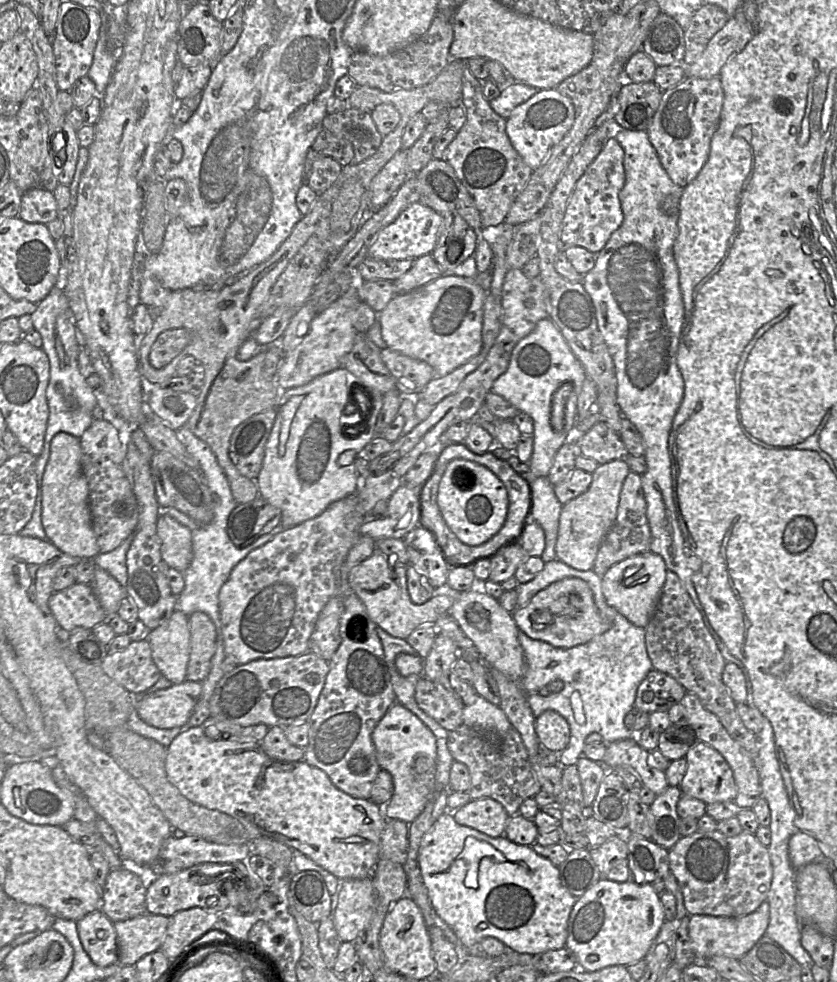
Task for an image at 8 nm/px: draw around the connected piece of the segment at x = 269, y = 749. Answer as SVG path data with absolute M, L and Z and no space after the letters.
M270 728L259 744L264 753L273 760L297 762L304 759L305 749L294 746L288 741L285 728Z

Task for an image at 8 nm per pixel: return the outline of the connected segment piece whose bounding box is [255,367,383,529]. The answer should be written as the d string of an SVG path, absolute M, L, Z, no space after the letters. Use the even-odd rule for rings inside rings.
M343 367L319 375L306 385L280 392L275 408L275 422L266 443L261 470L255 480L259 495L281 511L280 527L289 529L312 519L321 514L332 502L357 492L361 480L356 477L355 465L340 466L338 458L342 452L347 450L353 450L357 454L361 453L364 447L376 436L376 420L382 405L383 394L359 385L358 378ZM349 404L358 405L359 414L362 417L361 422L365 420L358 434L355 430L344 432L342 426L342 413Z

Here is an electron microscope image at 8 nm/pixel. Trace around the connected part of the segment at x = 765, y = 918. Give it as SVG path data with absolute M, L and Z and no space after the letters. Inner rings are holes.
M764 901L754 912L740 917L691 915L689 937L697 961L712 956L728 956L739 960L766 934L769 923L769 904Z

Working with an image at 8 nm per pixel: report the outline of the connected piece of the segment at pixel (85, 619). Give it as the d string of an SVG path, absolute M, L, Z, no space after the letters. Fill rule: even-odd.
M76 582L68 588L53 592L48 606L61 632L70 632L79 627L93 629L109 618L91 584Z

